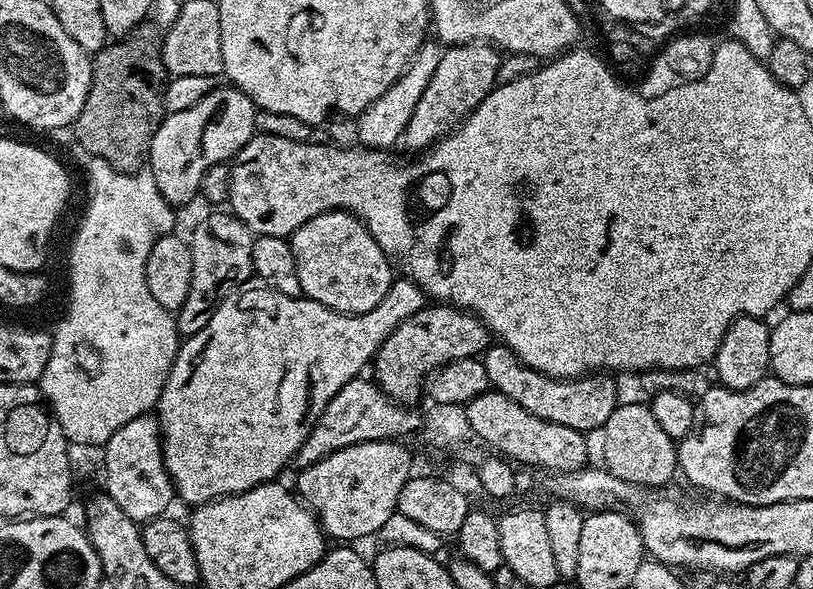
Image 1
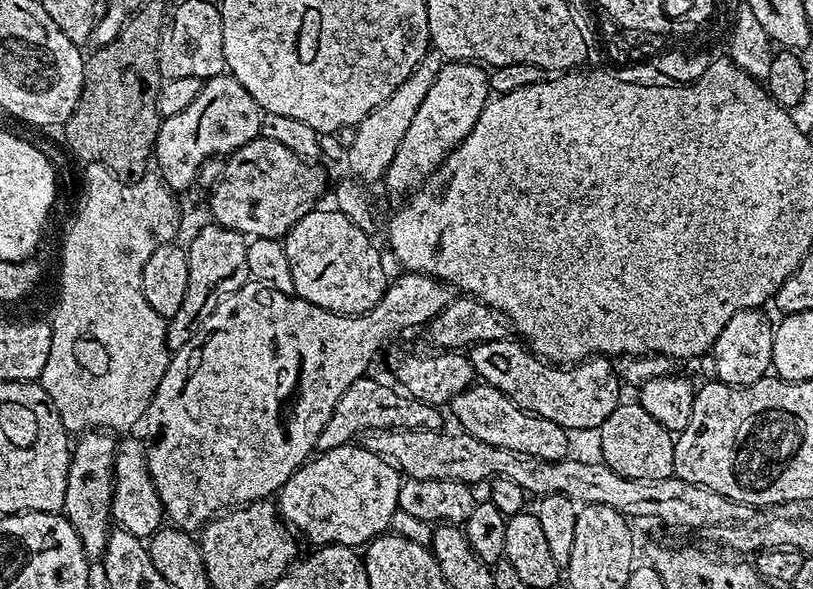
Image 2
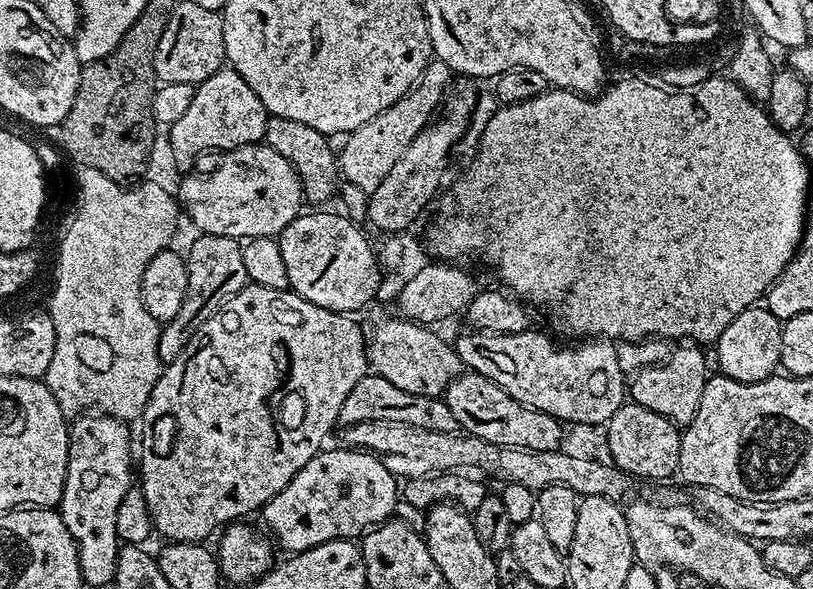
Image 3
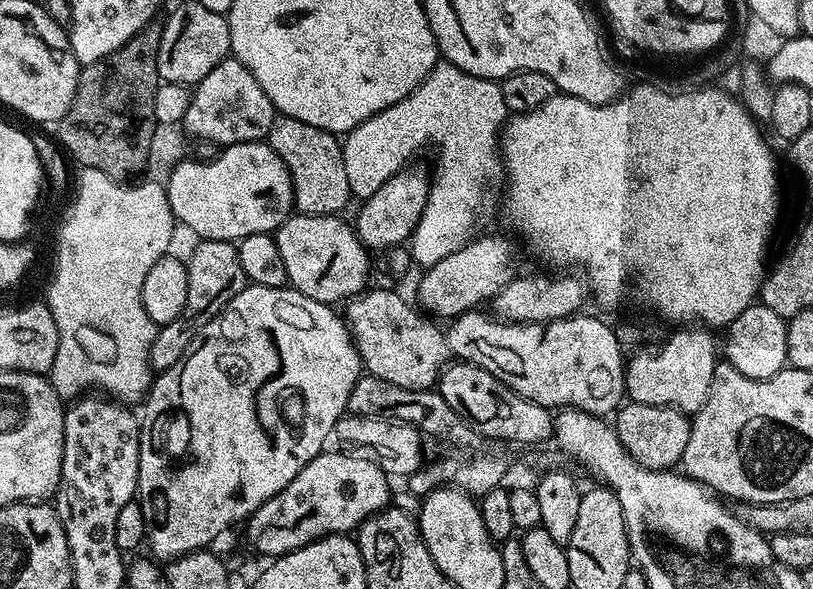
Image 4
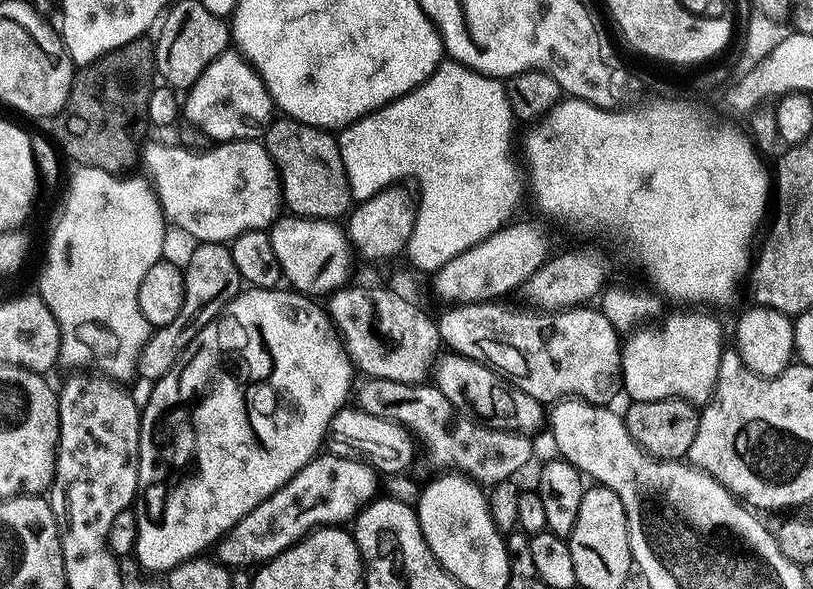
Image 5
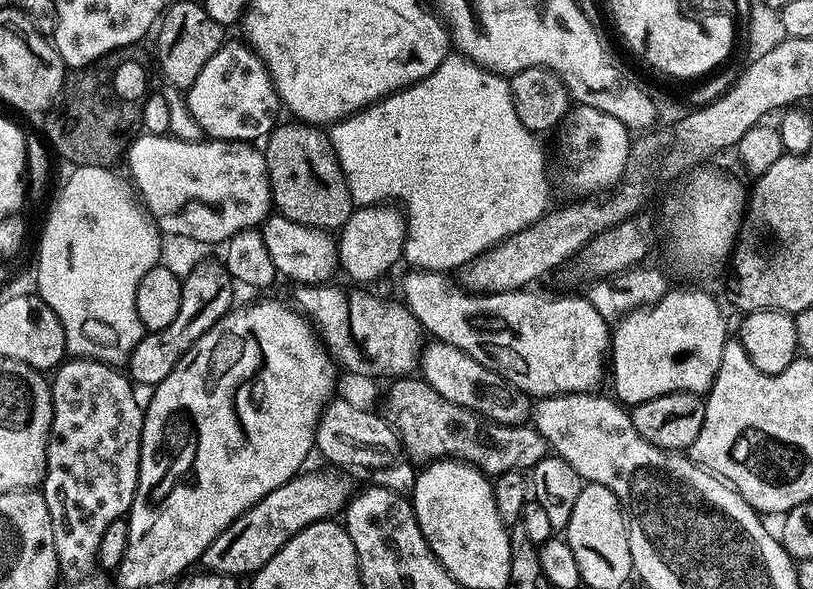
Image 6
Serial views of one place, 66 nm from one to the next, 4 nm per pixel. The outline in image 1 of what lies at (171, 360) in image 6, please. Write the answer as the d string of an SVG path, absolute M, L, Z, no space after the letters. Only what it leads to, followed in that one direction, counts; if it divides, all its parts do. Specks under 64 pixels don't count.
M216 210L213 216L208 216L196 229L192 232L192 240L188 244L190 250L190 262L192 269L190 270L190 294L186 294L186 302L180 307L180 311L176 316L176 330L181 337L187 338L198 334L198 330L202 330L202 326L206 326L206 322L210 322L210 318L218 310L218 306L222 306L222 302L228 296L233 295L245 287L249 283L248 279L253 279L252 271L252 241L254 234L240 221L237 216L229 214L224 210Z

